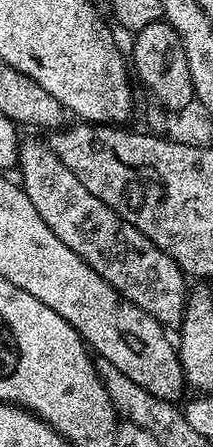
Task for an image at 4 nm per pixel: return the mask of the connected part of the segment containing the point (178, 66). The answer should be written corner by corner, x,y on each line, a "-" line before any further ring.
155,20
150,26
135,33
130,52
130,64
140,75
142,83
148,87
148,92
153,96
155,103
169,113
182,110
196,99
194,82
190,78
190,62
186,60
186,49
182,46
182,38
178,38
178,30
170,26
167,20

